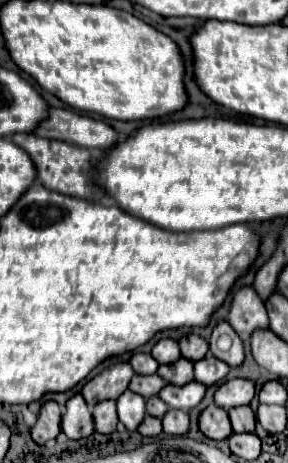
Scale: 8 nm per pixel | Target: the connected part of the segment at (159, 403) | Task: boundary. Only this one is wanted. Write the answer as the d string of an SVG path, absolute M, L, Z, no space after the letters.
M155 396L153 400L147 400L147 414L149 414L149 416L163 418L167 412L169 412L169 406L167 406L159 396Z

